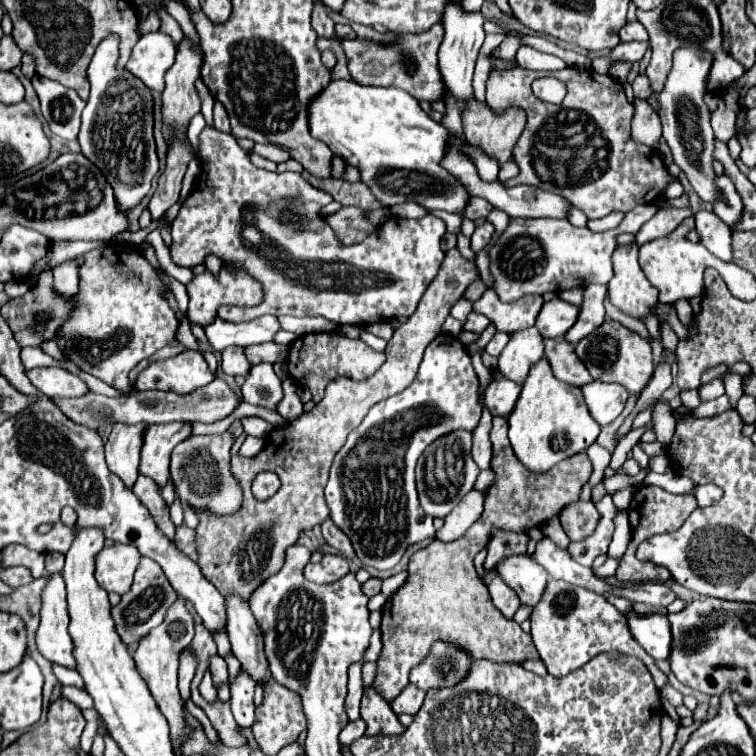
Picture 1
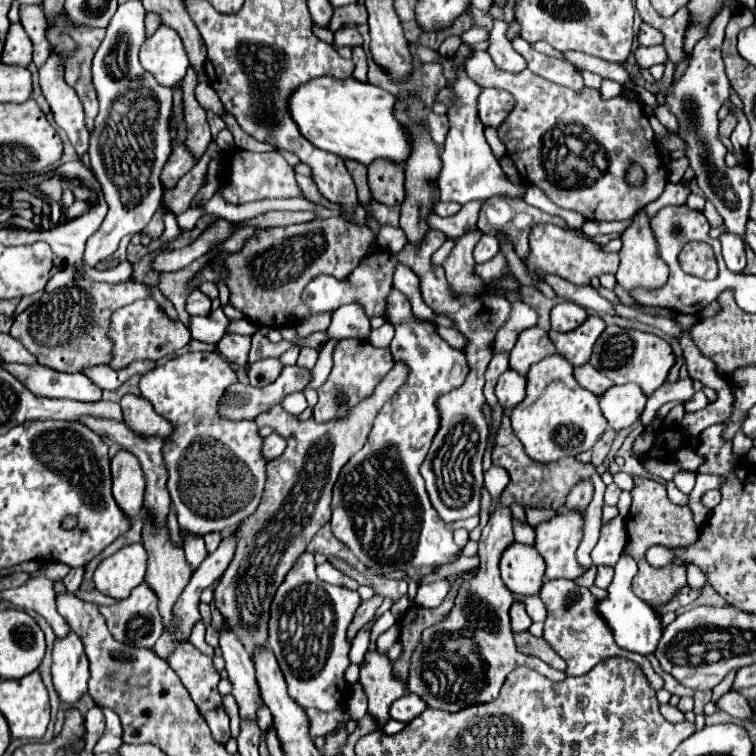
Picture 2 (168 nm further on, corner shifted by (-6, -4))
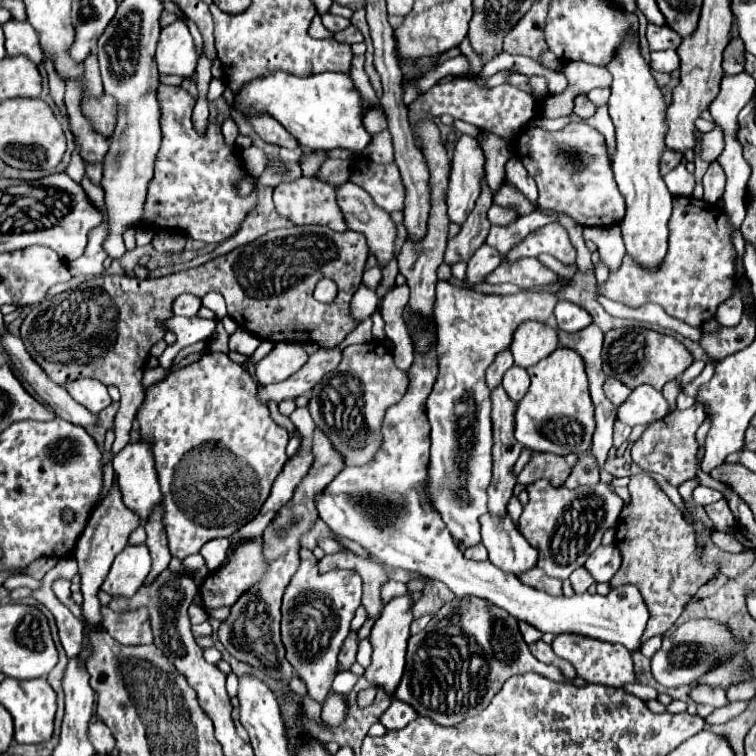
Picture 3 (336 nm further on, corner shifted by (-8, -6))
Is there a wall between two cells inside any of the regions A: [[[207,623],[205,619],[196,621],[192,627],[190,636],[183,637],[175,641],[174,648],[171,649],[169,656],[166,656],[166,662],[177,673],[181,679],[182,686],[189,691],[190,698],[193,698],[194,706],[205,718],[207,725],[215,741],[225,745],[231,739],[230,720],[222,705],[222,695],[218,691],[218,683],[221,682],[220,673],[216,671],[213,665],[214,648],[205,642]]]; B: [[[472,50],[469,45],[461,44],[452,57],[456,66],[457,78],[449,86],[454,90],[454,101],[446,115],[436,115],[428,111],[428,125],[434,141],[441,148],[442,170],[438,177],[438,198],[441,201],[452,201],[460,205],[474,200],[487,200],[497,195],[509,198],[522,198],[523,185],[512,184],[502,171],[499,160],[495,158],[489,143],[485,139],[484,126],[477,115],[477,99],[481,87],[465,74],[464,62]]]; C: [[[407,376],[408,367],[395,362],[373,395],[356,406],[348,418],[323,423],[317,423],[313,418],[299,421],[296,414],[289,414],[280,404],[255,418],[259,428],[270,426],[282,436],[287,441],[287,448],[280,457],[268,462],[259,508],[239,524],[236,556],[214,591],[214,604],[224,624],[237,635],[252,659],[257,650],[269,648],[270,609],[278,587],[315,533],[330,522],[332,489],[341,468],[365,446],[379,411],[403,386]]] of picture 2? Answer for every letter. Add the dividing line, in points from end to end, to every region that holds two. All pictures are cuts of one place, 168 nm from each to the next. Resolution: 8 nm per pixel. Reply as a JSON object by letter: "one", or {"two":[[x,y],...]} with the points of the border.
{"A":{"two":[[186,637],[203,653],[212,658]]},"B":{"two":[[446,114],[449,128],[441,149]]},"C":"one"}

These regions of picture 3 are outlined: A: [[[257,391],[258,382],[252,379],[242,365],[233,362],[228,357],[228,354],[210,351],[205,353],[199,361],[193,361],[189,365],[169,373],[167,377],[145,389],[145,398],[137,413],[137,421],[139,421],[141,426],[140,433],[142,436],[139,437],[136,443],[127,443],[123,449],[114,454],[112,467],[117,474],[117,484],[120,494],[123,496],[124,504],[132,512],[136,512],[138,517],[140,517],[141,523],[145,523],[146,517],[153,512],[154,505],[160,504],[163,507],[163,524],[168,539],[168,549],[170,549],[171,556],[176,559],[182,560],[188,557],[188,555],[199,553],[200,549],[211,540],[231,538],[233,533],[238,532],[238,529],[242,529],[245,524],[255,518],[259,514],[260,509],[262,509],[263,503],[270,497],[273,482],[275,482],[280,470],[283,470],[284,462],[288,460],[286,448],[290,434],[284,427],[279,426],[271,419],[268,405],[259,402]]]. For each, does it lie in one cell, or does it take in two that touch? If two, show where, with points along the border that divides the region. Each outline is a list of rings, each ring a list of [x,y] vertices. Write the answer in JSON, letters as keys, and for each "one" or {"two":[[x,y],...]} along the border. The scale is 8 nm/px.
{"A":{"two":[[142,436],[154,458],[161,494],[160,503]]}}

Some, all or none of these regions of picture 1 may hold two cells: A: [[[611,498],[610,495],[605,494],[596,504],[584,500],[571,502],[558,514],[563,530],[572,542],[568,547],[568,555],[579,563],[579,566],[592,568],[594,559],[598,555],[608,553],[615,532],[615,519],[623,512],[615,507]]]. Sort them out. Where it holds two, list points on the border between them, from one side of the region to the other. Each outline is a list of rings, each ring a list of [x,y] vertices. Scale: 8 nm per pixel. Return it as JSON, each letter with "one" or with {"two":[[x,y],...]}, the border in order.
{"A":{"two":[[596,504],[598,520],[594,531],[584,539],[572,543]]}}

